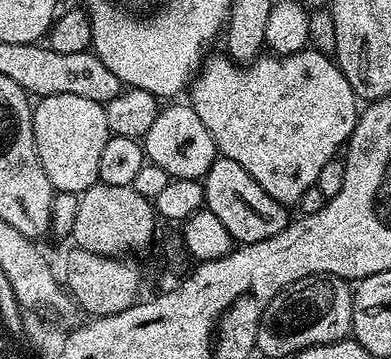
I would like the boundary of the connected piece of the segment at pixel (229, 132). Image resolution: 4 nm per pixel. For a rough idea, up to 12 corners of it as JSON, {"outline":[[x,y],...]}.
{"outline":[[208,58],[218,154],[292,207],[357,125],[336,60]]}

